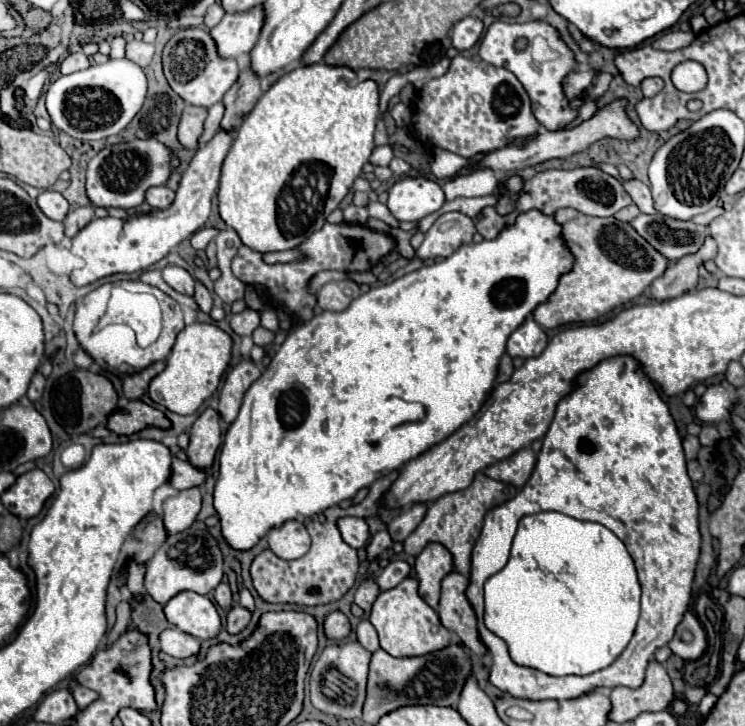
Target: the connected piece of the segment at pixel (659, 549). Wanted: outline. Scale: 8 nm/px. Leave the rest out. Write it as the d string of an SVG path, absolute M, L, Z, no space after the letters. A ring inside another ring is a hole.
M625 355L625 357L611 357L601 361L591 371L585 371L577 379L575 391L571 391L561 403L557 405L555 419L543 437L543 449L537 457L535 471L523 491L513 497L507 503L501 503L499 507L493 507L485 515L485 523L481 529L481 535L473 547L471 555L471 577L467 587L467 599L473 605L473 611L479 621L479 637L487 645L491 653L491 675L489 681L503 693L509 693L517 699L529 699L529 701L545 701L545 699L577 699L583 697L597 687L633 687L637 689L643 683L645 667L655 655L655 651L671 641L671 635L675 635L675 627L679 625L679 619L683 619L689 601L692 600L693 577L697 559L699 559L699 525L697 525L697 497L691 485L691 479L687 475L681 437L677 433L675 421L669 413L669 407L661 399L655 385L645 377L641 371L637 359ZM541 511L559 511L569 517L581 519L581 521L595 521L611 529L627 547L631 553L639 583L643 589L641 595L641 617L635 629L635 635L627 649L621 653L621 657L603 671L585 675L585 677L551 677L541 671L519 667L509 659L507 645L495 637L485 625L483 625L483 583L501 571L507 565L511 541L517 531L517 523L525 515L541 513Z

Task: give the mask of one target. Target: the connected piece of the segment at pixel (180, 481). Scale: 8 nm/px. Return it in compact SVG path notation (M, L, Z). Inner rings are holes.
M173 457L173 475L169 479L169 485L183 491L191 487L203 487L205 479L207 475L203 469L193 467L189 461L179 461L177 457Z

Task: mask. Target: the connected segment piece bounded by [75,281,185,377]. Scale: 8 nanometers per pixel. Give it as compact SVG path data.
M135 281L135 291L137 293L153 293L157 297L157 301L161 303L163 331L161 331L159 339L151 347L147 347L147 349L139 347L137 341L135 341L135 333L131 333L131 327L127 327L127 325L107 325L101 331L91 331L91 333L87 333L87 329L75 329L75 335L77 335L77 339L81 343L81 347L93 357L93 361L99 363L103 369L119 375L119 377L127 375L129 371L133 371L133 373L141 371L141 369L149 367L155 361L167 359L167 355L171 353L171 347L175 343L177 333L185 327L185 323L183 323L183 311L181 311L181 307L179 307L179 303L175 299L171 299L169 295L165 295L163 291L159 291L157 287L151 287L151 285L141 283L141 281Z

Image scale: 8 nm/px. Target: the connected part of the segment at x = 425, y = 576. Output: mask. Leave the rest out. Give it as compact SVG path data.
M429 543L415 557L415 573L419 579L419 595L433 609L439 601L439 583L453 571L453 557L441 543Z

